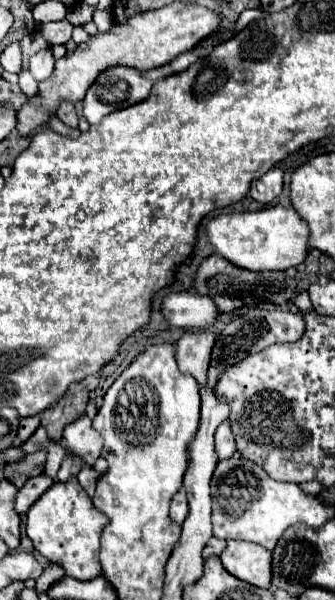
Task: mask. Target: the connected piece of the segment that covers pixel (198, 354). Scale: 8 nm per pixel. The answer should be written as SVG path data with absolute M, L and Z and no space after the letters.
M207 330L185 332L177 342L179 370L195 376L197 382L205 384L213 344L215 344L215 334L213 332L207 332Z

